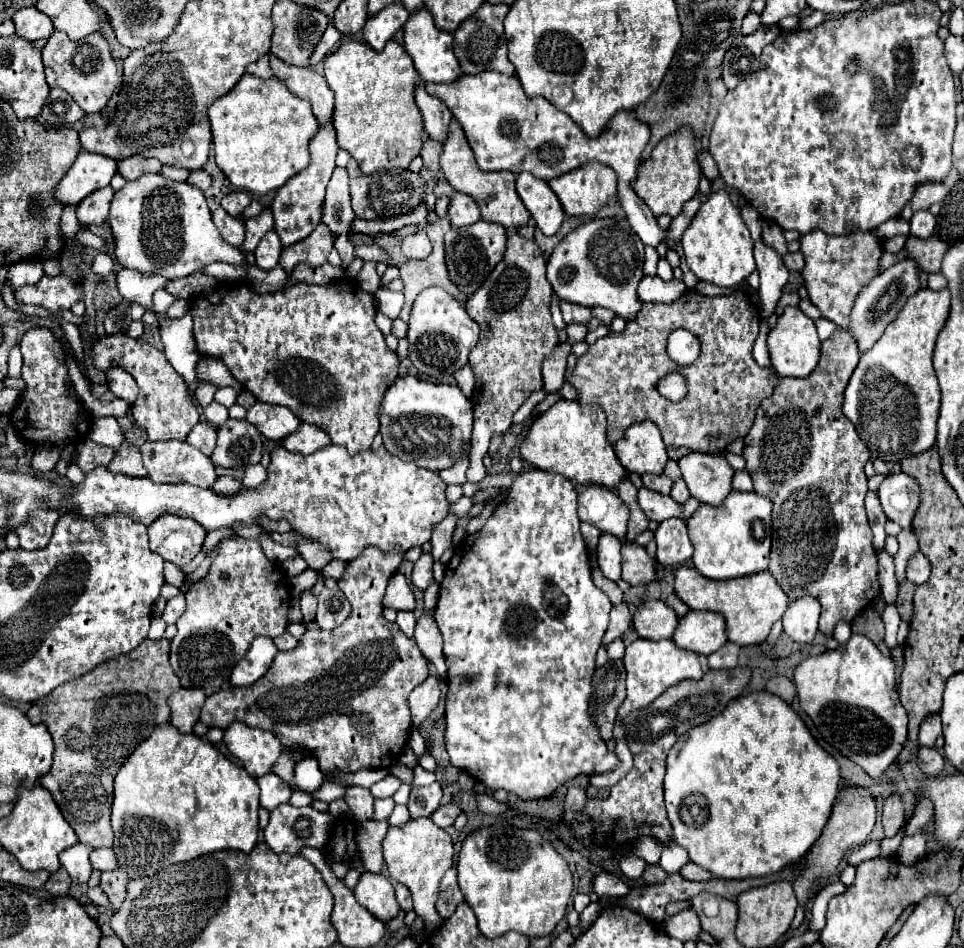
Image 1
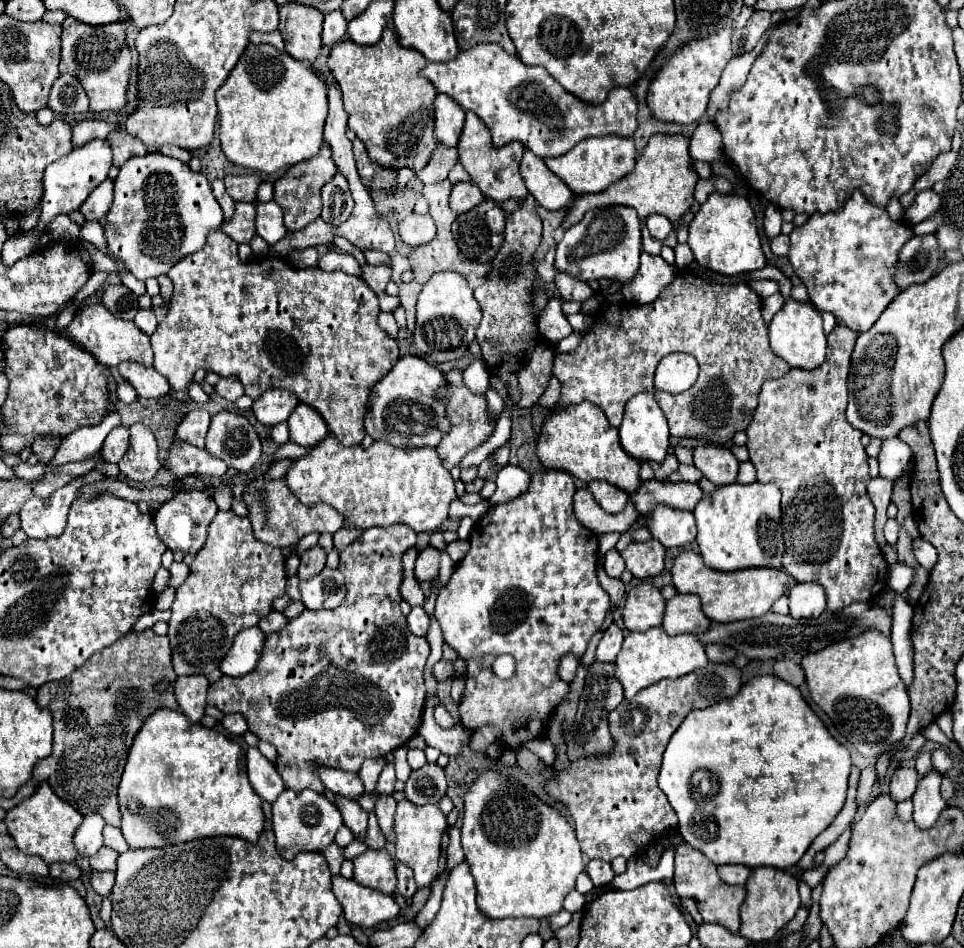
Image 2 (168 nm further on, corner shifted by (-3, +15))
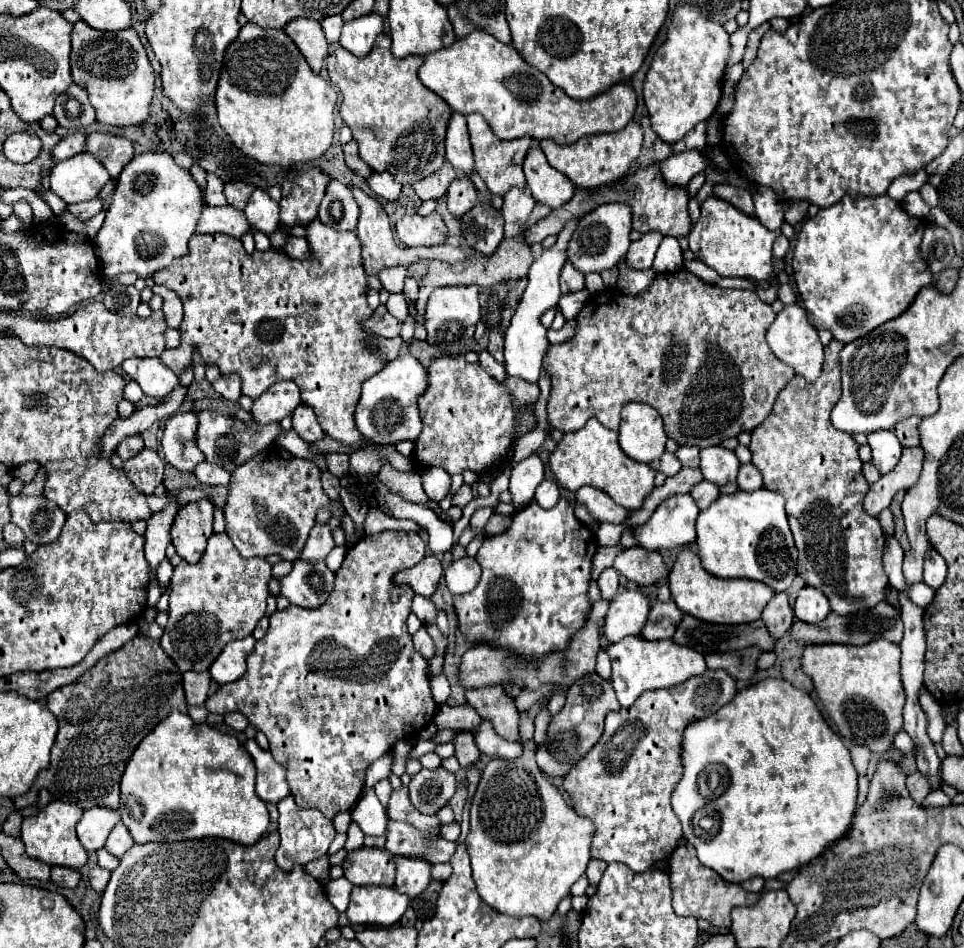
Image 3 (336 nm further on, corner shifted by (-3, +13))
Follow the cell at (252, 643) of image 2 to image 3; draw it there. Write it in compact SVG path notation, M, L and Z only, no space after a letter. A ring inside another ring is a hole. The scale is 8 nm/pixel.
M252 635L248 639L228 643L224 651L218 655L218 659L212 663L212 667L208 669L212 679L218 685L226 685L230 681L240 679L246 671L246 657L254 651L254 643L256 639L252 639Z

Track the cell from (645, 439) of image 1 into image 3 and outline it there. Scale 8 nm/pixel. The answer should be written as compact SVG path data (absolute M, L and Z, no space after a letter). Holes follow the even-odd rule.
M626 403L622 409L622 421L620 421L620 447L622 451L640 463L652 463L654 459L660 459L666 445L666 433L662 427L662 419L656 409L650 409L646 403Z

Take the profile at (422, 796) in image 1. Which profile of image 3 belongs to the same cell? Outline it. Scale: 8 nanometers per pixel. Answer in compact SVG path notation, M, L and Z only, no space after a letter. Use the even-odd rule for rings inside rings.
M444 767L422 769L410 781L410 801L424 815L436 815L454 795L456 777Z

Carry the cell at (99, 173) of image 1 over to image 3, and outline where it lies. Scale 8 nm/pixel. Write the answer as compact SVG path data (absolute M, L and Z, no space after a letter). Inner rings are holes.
M84 153L56 163L50 173L50 189L68 205L94 199L108 181L104 165Z

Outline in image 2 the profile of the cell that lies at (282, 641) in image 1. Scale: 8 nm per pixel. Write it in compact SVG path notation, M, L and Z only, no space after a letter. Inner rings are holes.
M272 611L268 617L264 617L264 621L260 621L258 627L260 627L266 635L270 635L270 633L278 633L278 631L284 629L286 625L288 625L286 615L280 613L280 611Z

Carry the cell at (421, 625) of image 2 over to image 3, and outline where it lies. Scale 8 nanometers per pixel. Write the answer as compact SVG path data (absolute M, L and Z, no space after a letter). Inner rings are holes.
M420 627L420 631L414 635L414 647L426 661L430 661L434 657L436 645L434 645L432 637L426 633L426 627Z

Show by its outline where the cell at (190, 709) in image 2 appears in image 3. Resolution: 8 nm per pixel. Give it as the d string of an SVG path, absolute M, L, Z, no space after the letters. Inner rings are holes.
M184 673L184 691L188 705L204 705L210 689L210 673Z

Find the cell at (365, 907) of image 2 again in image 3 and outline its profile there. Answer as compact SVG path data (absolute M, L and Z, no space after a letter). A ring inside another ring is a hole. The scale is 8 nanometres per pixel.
M366 885L354 887L348 905L348 919L356 925L390 927L402 919L410 905L410 897L398 893L394 887Z

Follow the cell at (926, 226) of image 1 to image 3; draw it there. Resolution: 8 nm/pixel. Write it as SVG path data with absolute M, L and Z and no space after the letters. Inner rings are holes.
M924 183L924 185L922 185L920 195L922 195L922 199L924 199L930 207L936 207L936 205L938 205L939 193L930 185L930 183Z

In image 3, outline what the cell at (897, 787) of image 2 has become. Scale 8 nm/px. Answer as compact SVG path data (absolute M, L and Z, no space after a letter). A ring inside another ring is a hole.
M920 771L910 773L910 775L908 775L908 791L910 791L910 795L912 795L912 799L914 799L916 803L922 803L924 797L932 791L932 783L930 783L930 779L928 779L926 775L922 775Z

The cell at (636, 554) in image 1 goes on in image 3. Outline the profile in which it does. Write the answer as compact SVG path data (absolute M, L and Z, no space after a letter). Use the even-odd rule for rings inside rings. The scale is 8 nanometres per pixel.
M632 547L618 553L612 565L620 575L628 581L646 587L658 583L662 577L668 575L662 555L656 551L648 551L644 547Z

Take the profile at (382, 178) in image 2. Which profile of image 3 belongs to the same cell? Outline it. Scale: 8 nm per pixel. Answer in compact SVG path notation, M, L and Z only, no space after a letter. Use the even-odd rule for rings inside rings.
M352 139L346 145L342 145L342 149L344 149L344 161L346 161L348 169L356 171L360 177L366 179L372 173L372 169L358 157L358 143Z

